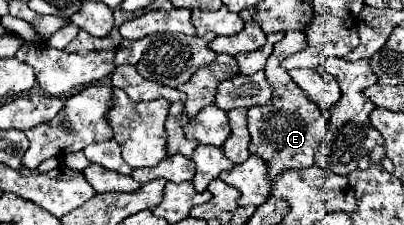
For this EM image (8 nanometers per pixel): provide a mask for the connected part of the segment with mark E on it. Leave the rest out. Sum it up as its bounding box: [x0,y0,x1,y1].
[247,32,327,180]

